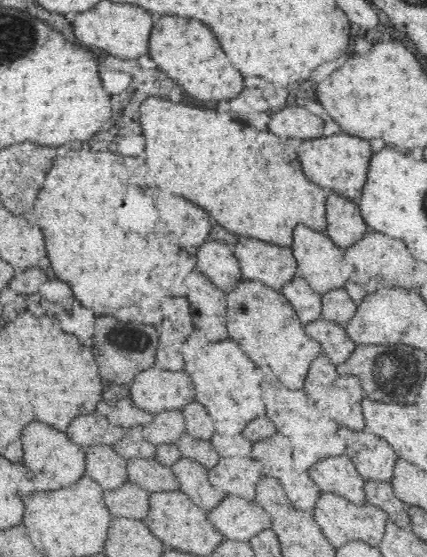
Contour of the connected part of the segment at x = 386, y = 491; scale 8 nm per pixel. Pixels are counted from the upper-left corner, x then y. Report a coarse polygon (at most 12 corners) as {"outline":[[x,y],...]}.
{"outline":[[366,479],[366,501],[384,510],[389,521],[411,528],[408,505],[390,481]]}

